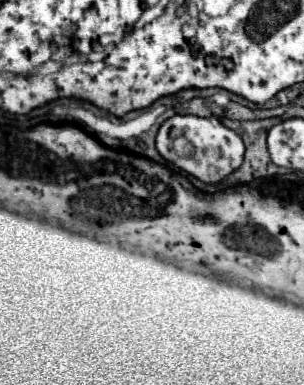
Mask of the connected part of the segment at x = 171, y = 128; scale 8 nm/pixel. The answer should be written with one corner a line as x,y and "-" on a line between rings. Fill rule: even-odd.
174,115
174,117
166,119
162,123
162,127
158,129
156,147
158,147
158,153
166,161
174,163
182,171
186,171
186,173
194,175
196,179
200,179
202,183
210,183
210,185
220,183
224,177
234,173
242,165
242,159
244,159
244,143
232,129
224,127
222,123
214,123
210,119
202,119
202,117
196,117
196,115
-
180,133
186,135
196,147
196,153
190,159
180,159
172,151
172,139

